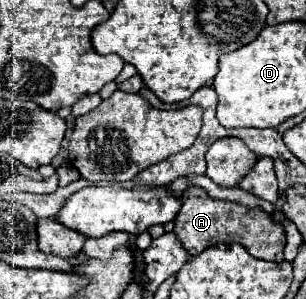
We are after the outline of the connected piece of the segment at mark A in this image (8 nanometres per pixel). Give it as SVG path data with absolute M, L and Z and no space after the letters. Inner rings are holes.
M189 187L181 195L181 211L177 213L177 219L173 221L173 233L181 241L181 245L187 249L189 255L199 255L209 245L215 245L215 241L235 241L247 247L247 251L265 261L281 261L283 249L285 249L285 231L281 225L273 223L271 217L261 207L245 207L235 201L217 201L211 199L203 189Z

